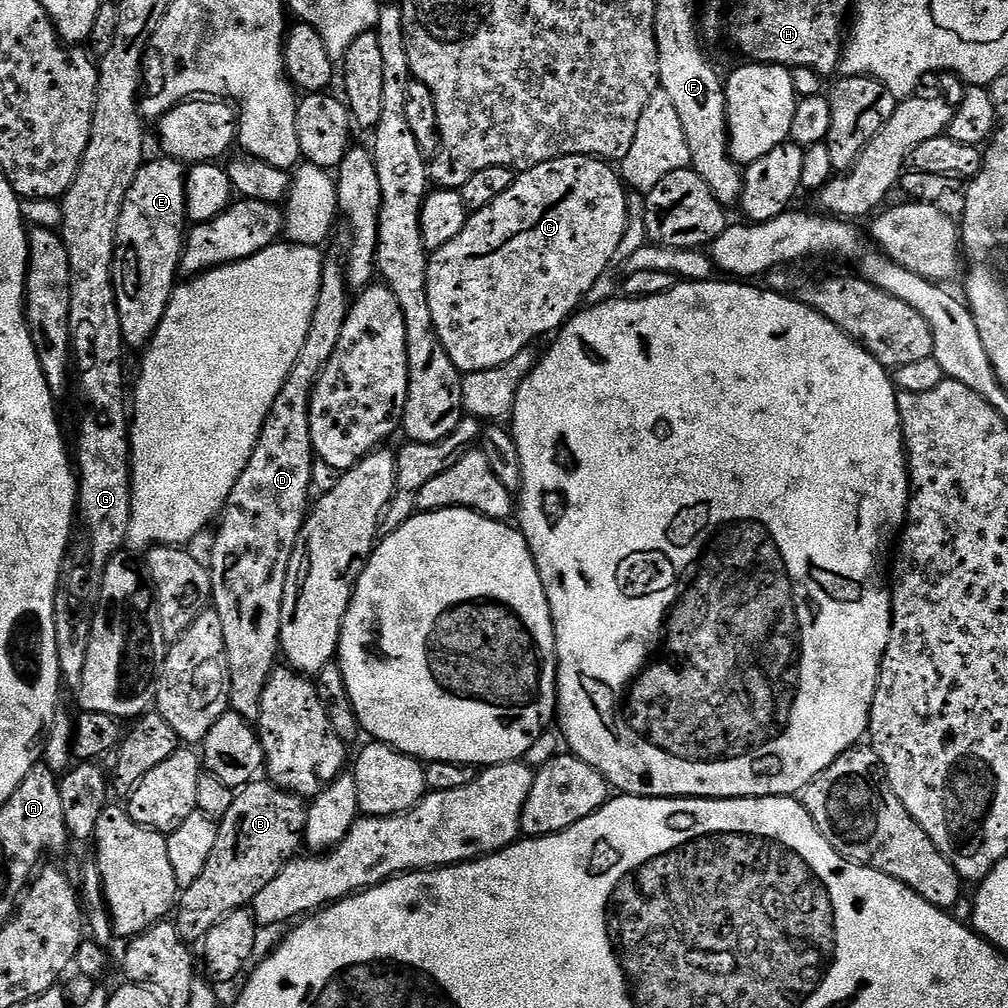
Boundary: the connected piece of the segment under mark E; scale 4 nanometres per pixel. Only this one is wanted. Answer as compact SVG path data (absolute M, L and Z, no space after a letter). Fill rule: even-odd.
M149 159L138 170L130 190L126 190L126 198L122 202L122 214L118 214L112 281L118 302L118 318L122 322L122 338L129 349L147 348L153 334L158 330L168 309L172 293L178 287L176 276L181 275L180 259L184 256L186 237L190 231L187 202L188 178L185 165L176 160L159 159Z

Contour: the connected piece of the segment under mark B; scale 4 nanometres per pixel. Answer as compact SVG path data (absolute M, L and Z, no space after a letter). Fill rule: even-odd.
M257 778L236 792L234 806L230 806L230 811L218 821L218 842L214 842L214 850L206 862L206 870L202 870L202 875L195 880L194 886L179 893L174 909L176 929L189 946L195 945L195 940L196 943L203 942L206 934L210 934L210 930L214 930L214 926L218 926L218 922L222 922L226 914L236 908L248 908L254 897L269 882L274 882L274 878L278 878L289 860L301 851L307 817L308 804L305 797L287 792L267 778Z

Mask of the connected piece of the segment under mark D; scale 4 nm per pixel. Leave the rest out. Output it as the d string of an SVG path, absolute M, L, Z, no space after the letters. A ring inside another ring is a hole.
M329 255L324 261L318 302L314 306L314 318L310 318L306 342L302 342L302 350L298 350L298 358L284 380L278 398L274 398L274 406L250 454L250 462L246 462L246 470L242 470L238 482L234 482L234 490L230 490L230 498L218 517L220 529L216 532L210 559L210 604L218 618L222 618L231 711L250 722L259 721L262 692L282 656L280 627L286 574L310 511L308 496L313 495L312 391L326 362L330 362L334 355L338 338L342 338L342 326L346 326L349 307L350 289L345 261Z

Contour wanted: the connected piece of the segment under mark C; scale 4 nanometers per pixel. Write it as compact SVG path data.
M563 156L550 162L542 162L538 166L521 171L517 175L514 186L506 190L506 194L494 198L490 206L482 206L482 210L471 213L462 226L462 234L458 238L446 242L437 252L431 253L426 270L426 298L430 298L430 314L434 318L434 330L438 338L442 338L442 346L446 346L446 354L462 374L478 370L494 370L494 366L502 366L502 362L510 362L514 354L524 348L535 345L539 336L555 333L569 316L573 315L587 301L590 286L598 282L609 271L608 268L616 260L618 246L622 246L622 238L628 225L628 198L630 192L619 171L611 163L594 156Z

